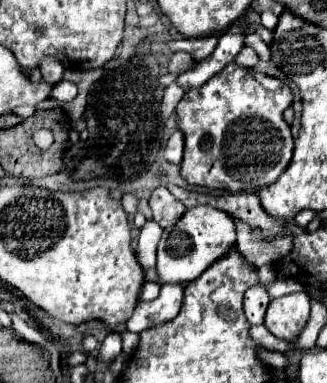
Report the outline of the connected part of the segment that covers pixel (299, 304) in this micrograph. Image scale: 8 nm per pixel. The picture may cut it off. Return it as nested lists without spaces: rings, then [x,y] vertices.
[[[305,291],[277,297],[265,313],[265,327],[287,341],[293,341],[309,319],[309,295]]]

